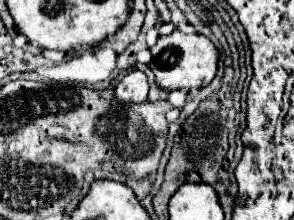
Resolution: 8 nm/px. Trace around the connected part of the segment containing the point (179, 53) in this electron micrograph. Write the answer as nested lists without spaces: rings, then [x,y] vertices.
[[[173,30],[169,36],[161,36],[157,44],[151,48],[153,60],[149,64],[151,72],[155,74],[155,82],[161,90],[193,90],[207,86],[217,72],[217,60],[219,52],[213,46],[213,42],[201,34],[183,34],[179,30]]]

